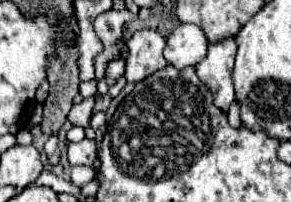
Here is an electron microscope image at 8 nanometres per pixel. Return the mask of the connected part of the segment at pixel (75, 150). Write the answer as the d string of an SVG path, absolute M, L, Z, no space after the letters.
M82 139L80 143L68 145L70 165L92 165L96 159L96 143L92 139Z

